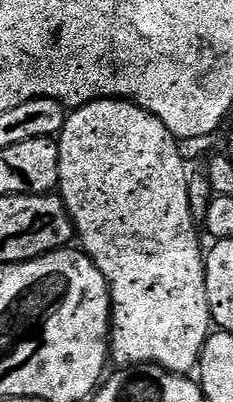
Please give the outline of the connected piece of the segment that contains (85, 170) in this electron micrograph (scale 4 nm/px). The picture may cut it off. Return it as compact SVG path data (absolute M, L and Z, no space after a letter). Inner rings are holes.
M94 100L74 109L64 122L64 128L57 135L59 146L59 182L58 195L61 197L67 212L71 215L71 223L75 225L77 240L82 251L101 270L107 279L111 291L111 335L109 337L109 356L116 360L119 366L134 366L136 364L156 364L170 372L191 374L199 367L199 355L205 346L208 336L213 331L213 321L209 310L209 294L205 290L205 248L199 245L199 232L195 229L197 217L189 206L189 190L187 181L189 171L183 165L183 156L179 153L180 141L157 119L152 112L139 108L129 100Z

